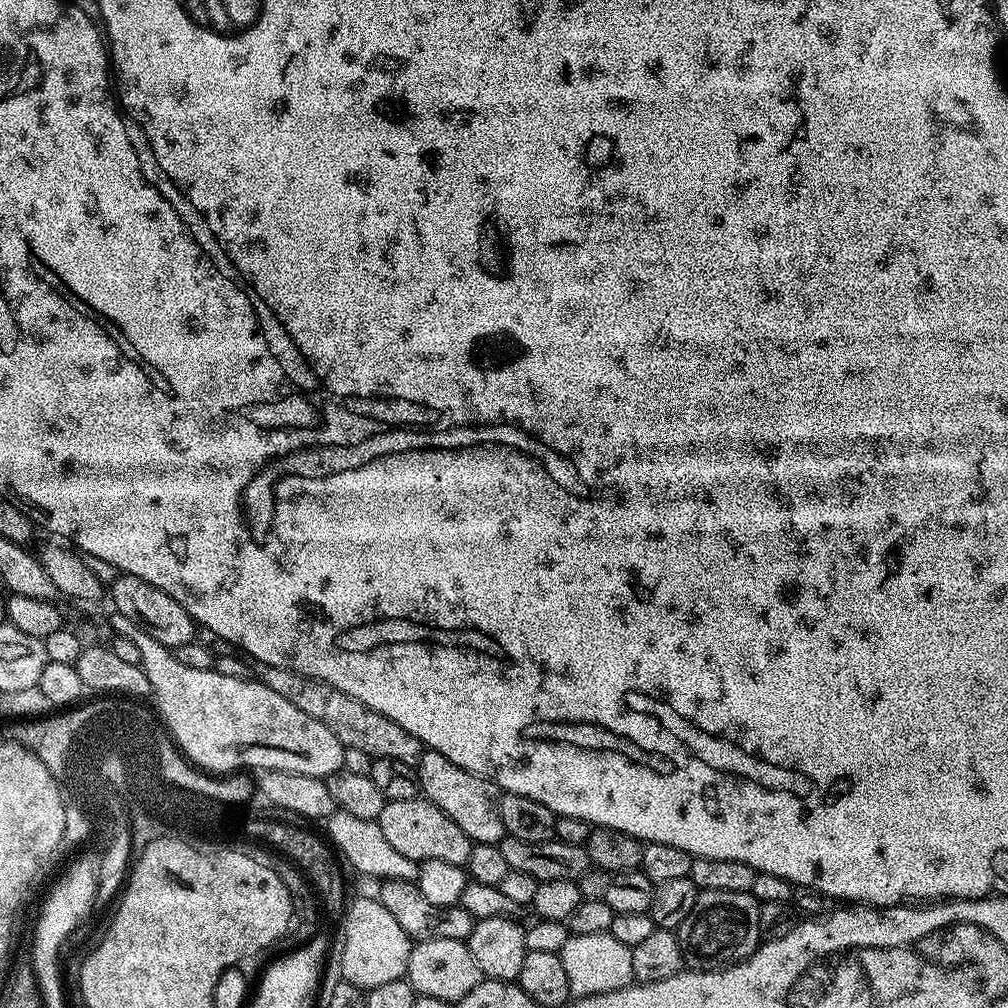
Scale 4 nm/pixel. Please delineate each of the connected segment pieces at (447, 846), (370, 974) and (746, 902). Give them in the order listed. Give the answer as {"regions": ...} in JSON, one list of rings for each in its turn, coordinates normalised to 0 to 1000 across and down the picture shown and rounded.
{"regions":[[[[403,792],[403,796],[384,795],[379,800],[376,812],[379,828],[402,851],[411,854],[434,853],[450,855],[450,859],[460,861],[466,851],[469,833],[456,822],[435,800],[420,792]]],[[[376,892],[353,893],[344,898],[341,913],[341,961],[339,967],[343,974],[352,980],[364,982],[380,978],[382,974],[402,971],[405,951],[409,945],[410,934],[405,932],[403,923],[395,919],[387,903],[377,897]]],[[[695,885],[688,903],[673,922],[679,955],[692,964],[709,964],[742,951],[756,934],[752,923],[754,897],[745,885]]]]}

